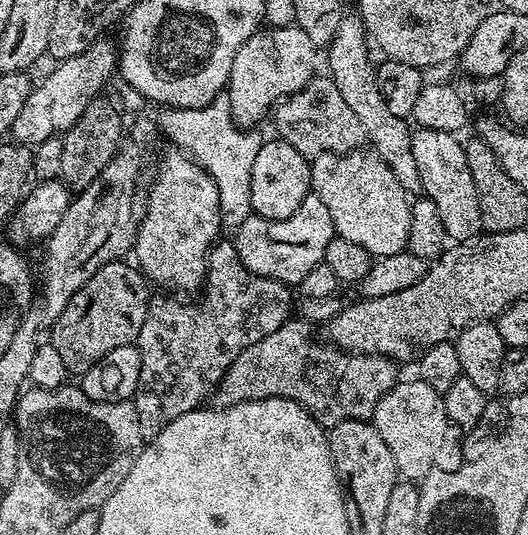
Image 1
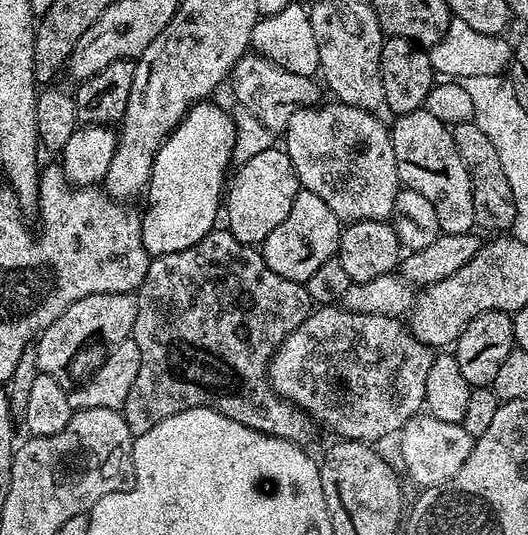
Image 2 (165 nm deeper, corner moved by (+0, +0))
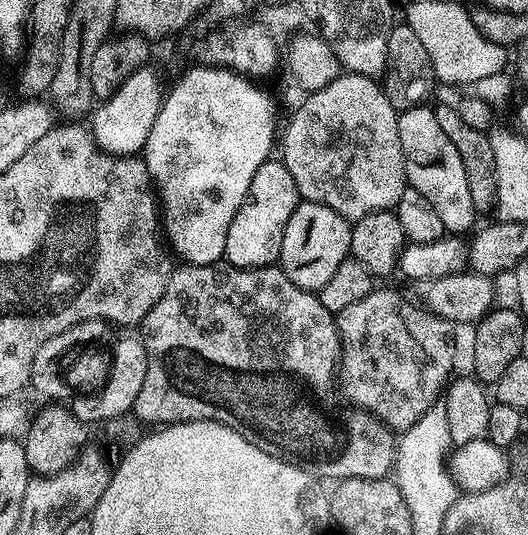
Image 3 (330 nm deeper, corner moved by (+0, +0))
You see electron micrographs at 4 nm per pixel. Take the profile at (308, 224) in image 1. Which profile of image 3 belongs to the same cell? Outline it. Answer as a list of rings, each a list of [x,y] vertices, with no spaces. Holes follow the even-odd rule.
[[[301,202],[297,204],[294,214],[290,214],[290,222],[286,222],[286,230],[282,234],[282,250],[278,266],[294,282],[294,286],[305,288],[307,292],[319,293],[322,286],[326,286],[326,281],[342,266],[344,260],[350,256],[350,238],[352,230],[349,221],[343,220],[334,210],[330,210],[324,204],[309,204]]]

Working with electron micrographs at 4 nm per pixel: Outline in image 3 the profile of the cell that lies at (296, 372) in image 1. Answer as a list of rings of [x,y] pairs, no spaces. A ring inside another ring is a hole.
[[[380,287],[362,302],[354,302],[354,306],[346,306],[346,310],[335,313],[334,319],[336,333],[340,336],[338,368],[341,373],[344,371],[344,377],[341,380],[339,377],[338,384],[356,399],[353,401],[359,407],[376,417],[385,428],[393,433],[403,434],[437,403],[438,397],[453,375],[453,329],[449,321],[428,311],[415,299],[407,300],[396,288]]]

